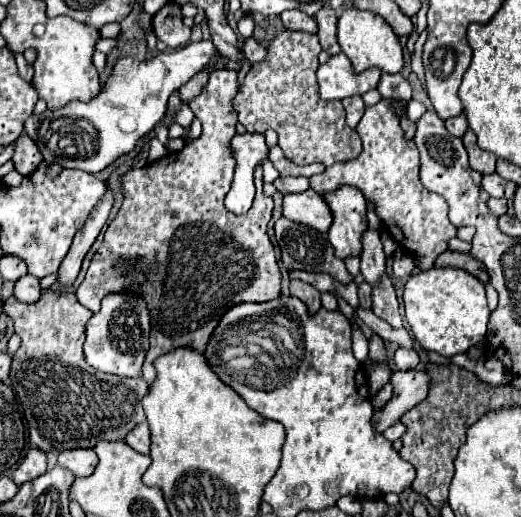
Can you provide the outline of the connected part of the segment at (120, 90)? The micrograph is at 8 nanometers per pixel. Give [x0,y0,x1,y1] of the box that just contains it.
[24,40,216,174]

